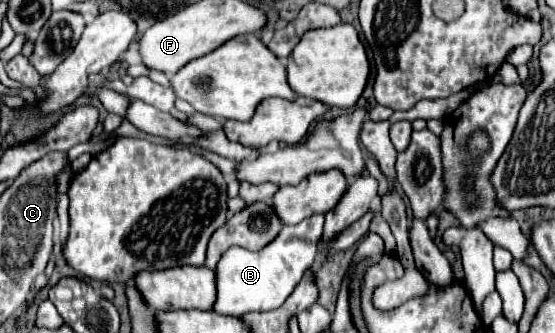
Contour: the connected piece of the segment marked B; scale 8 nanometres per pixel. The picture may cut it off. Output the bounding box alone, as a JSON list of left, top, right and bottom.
[212,215,324,317]

